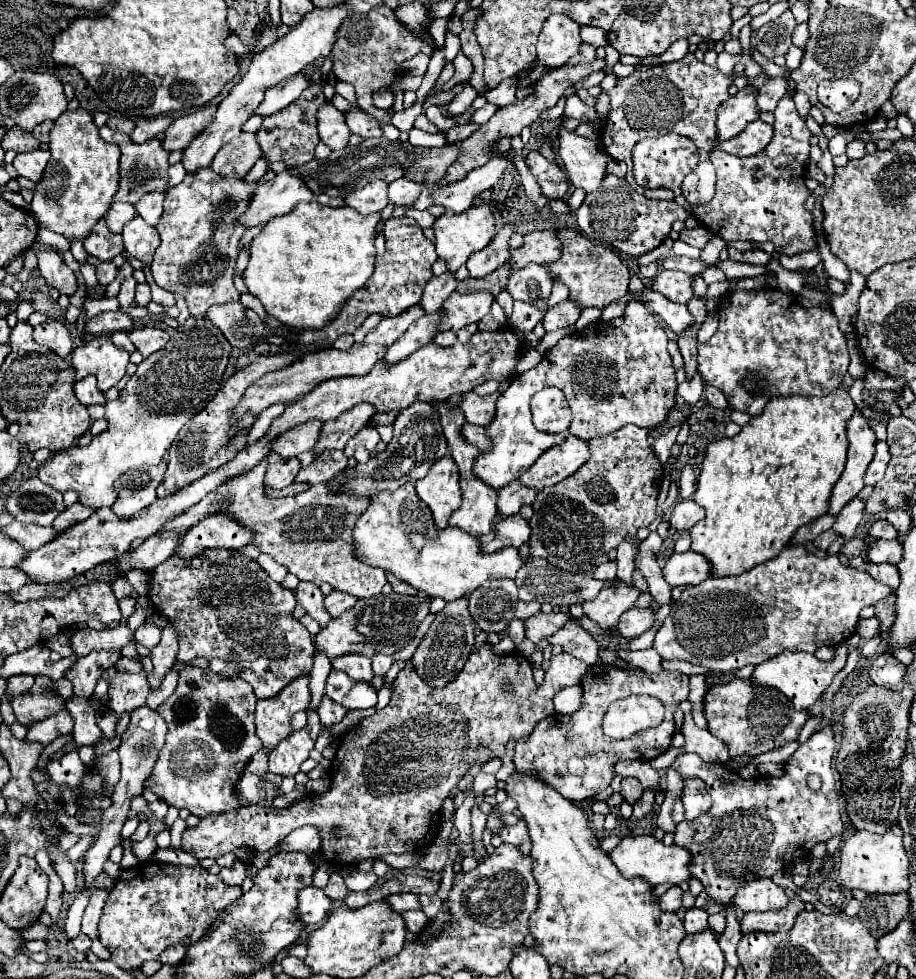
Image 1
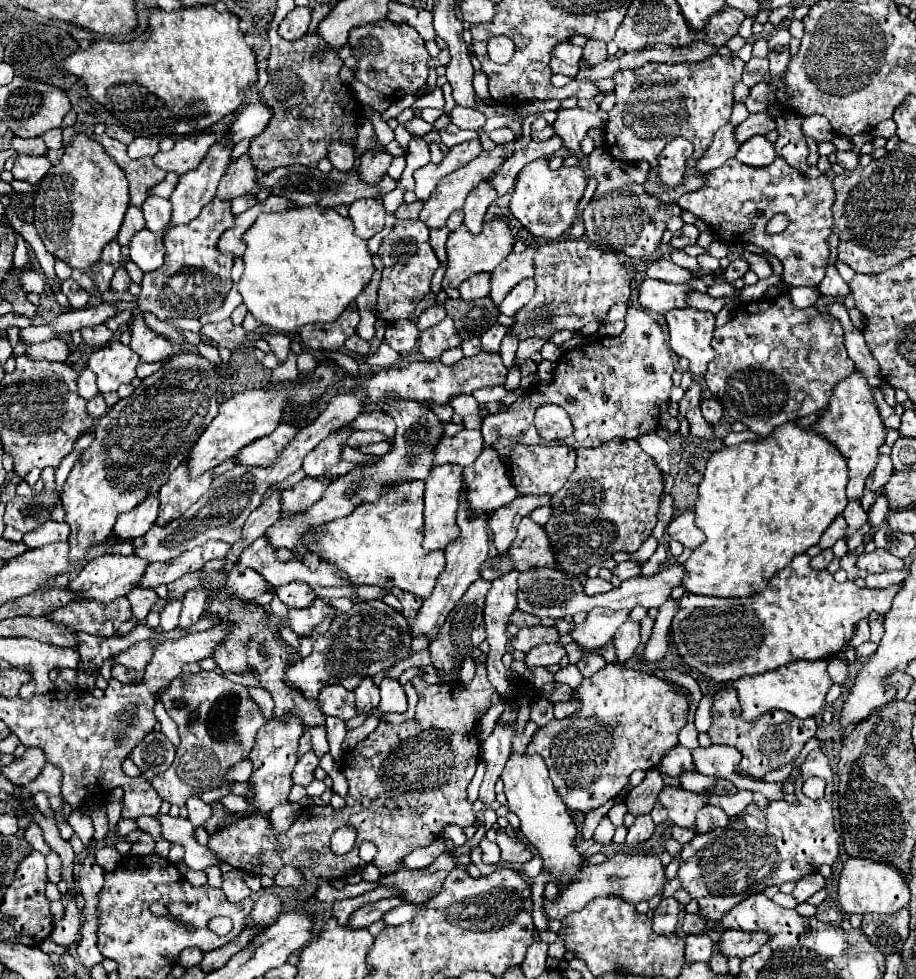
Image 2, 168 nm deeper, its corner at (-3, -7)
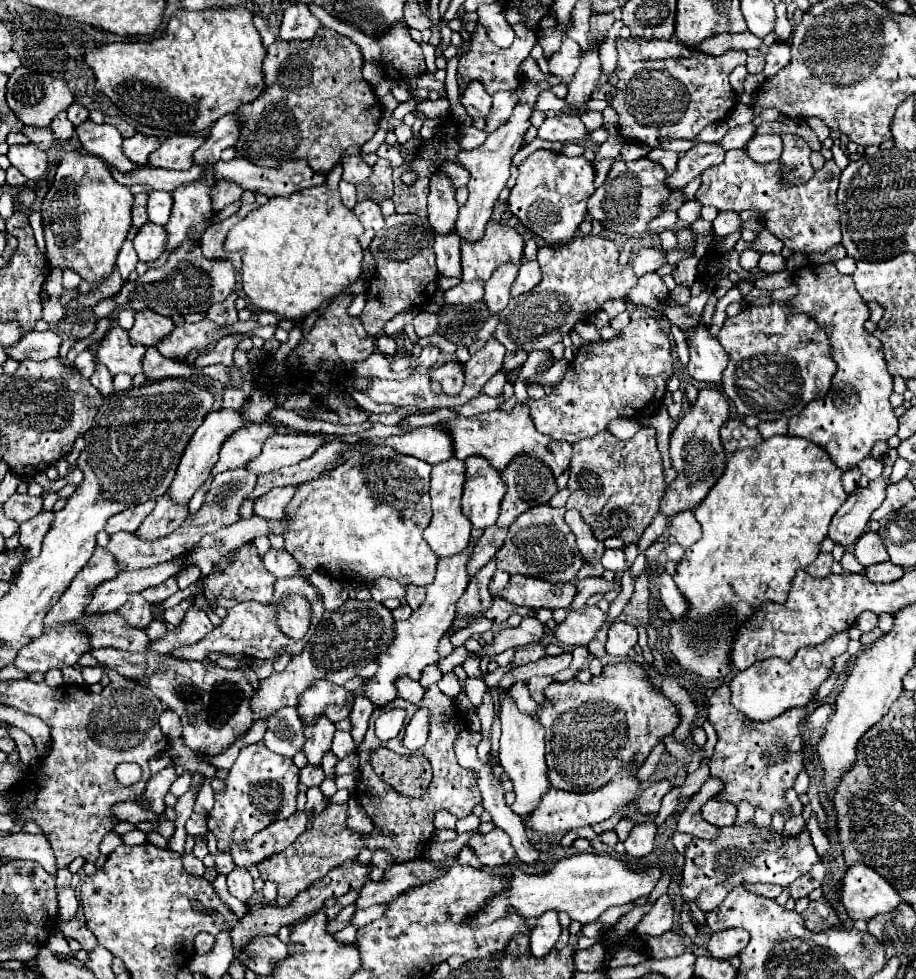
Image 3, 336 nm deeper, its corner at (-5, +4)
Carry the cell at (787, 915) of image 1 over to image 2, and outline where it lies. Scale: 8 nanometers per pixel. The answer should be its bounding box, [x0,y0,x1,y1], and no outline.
[716,931,768,959]

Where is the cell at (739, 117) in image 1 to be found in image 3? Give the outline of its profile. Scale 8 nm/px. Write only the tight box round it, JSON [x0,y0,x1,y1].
[666,142,726,190]

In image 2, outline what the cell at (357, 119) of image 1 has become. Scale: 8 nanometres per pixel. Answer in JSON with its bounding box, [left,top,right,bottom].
[360,151,390,185]

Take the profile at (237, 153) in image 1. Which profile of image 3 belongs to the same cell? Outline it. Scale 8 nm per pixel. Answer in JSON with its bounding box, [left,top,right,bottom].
[210,180,244,210]

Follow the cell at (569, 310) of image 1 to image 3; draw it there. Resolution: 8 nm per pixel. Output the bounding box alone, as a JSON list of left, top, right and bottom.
[504,350,528,372]

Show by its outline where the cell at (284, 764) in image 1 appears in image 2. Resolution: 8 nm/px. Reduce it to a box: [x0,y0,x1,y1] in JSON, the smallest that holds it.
[292,751,318,787]

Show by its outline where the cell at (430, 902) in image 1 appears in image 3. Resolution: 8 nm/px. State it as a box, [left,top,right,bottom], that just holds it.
[352,904,388,928]

